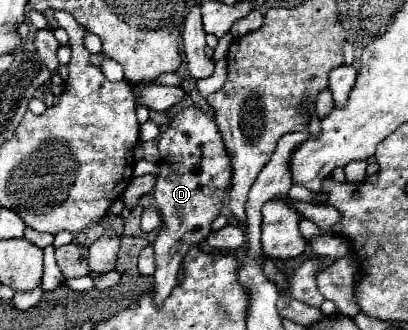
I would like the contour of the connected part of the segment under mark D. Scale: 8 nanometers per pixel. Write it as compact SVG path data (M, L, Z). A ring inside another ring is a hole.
M194 105L176 113L172 123L160 133L158 151L160 175L154 187L154 201L162 215L162 229L154 243L154 291L156 303L162 305L176 285L178 269L186 251L202 243L212 231L212 221L220 215L226 189L232 181L232 165L214 117Z

